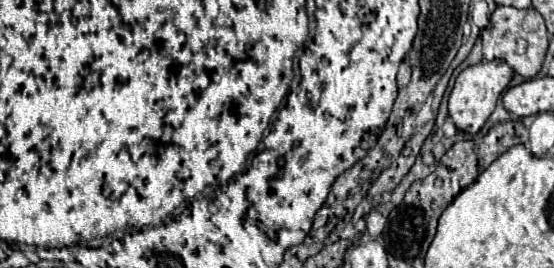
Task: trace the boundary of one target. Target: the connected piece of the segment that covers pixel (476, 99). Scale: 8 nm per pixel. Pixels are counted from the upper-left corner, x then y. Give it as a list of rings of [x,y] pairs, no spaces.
[[[500,59],[480,61],[478,65],[466,67],[456,77],[454,89],[452,89],[450,99],[448,99],[448,111],[450,111],[450,117],[456,123],[456,127],[470,133],[470,135],[476,135],[482,129],[482,125],[486,123],[486,119],[492,115],[496,101],[498,101],[500,93],[506,89],[506,85],[510,83],[512,75],[514,75],[512,67],[506,61],[500,61]]]

